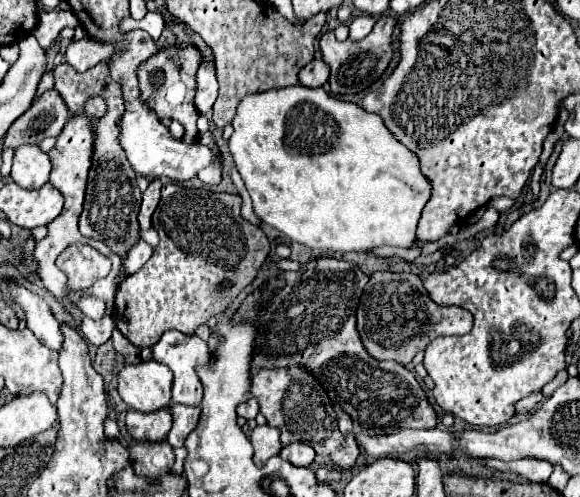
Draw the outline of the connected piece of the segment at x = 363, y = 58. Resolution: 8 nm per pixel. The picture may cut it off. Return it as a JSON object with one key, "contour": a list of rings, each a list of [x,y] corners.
{"contour":[[[380,17],[372,29],[370,35],[366,35],[362,41],[338,41],[334,37],[334,31],[326,31],[320,39],[320,49],[322,49],[322,59],[324,63],[330,65],[330,85],[332,85],[332,93],[334,95],[354,95],[360,93],[362,89],[366,91],[374,81],[378,81],[382,77],[382,73],[386,71],[388,63],[392,61],[392,33],[394,27],[398,25],[396,17]]]}

